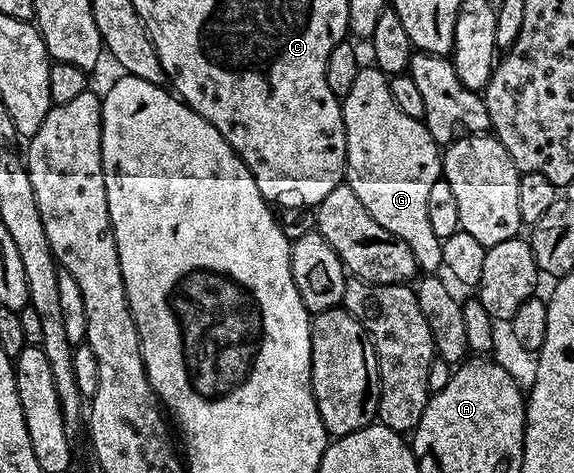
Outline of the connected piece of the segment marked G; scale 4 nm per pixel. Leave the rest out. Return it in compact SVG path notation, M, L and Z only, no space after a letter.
M362 66L350 94L342 98L348 155L346 183L378 226L410 246L417 269L432 274L442 265L442 242L430 230L426 205L434 182L442 178L442 148L434 142L423 120L409 118L394 103L388 82L389 77L379 68Z

